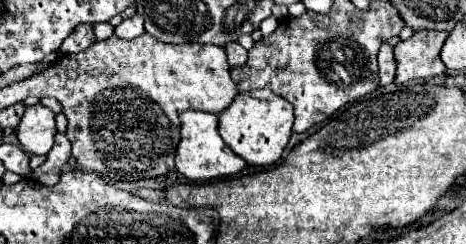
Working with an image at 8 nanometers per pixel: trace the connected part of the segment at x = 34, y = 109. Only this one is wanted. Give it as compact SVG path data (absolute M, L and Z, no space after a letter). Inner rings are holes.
M32 105L26 107L20 125L16 129L16 137L26 153L30 155L48 155L48 151L54 145L56 135L56 123L54 113L46 107Z

